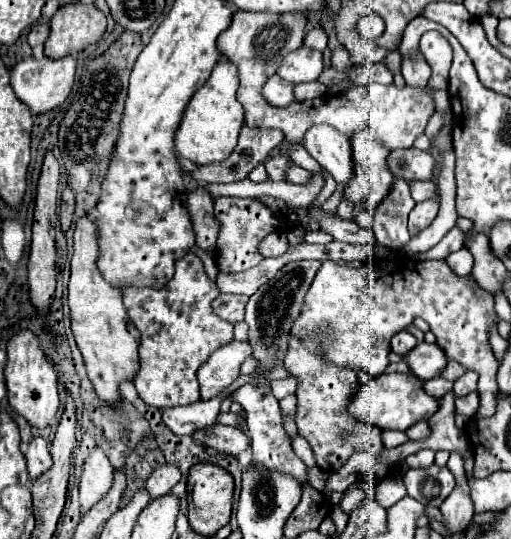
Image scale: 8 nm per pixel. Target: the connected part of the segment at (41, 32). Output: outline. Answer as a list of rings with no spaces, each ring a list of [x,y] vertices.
[[[36,23],[36,25],[32,25],[30,27],[30,31],[28,31],[28,35],[26,35],[26,39],[28,39],[28,45],[30,47],[36,47],[36,45],[42,45],[44,41],[46,41],[46,37],[48,37],[48,23]]]

